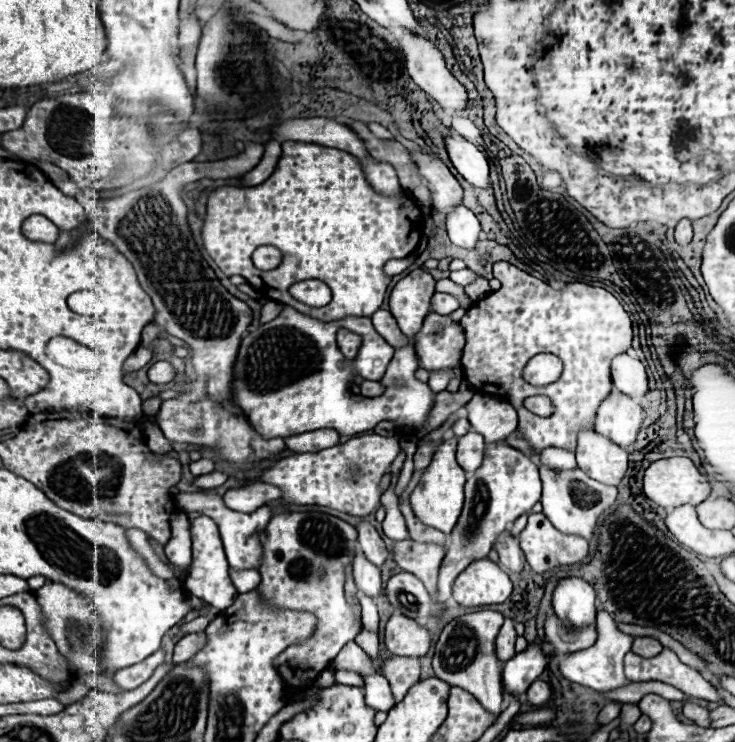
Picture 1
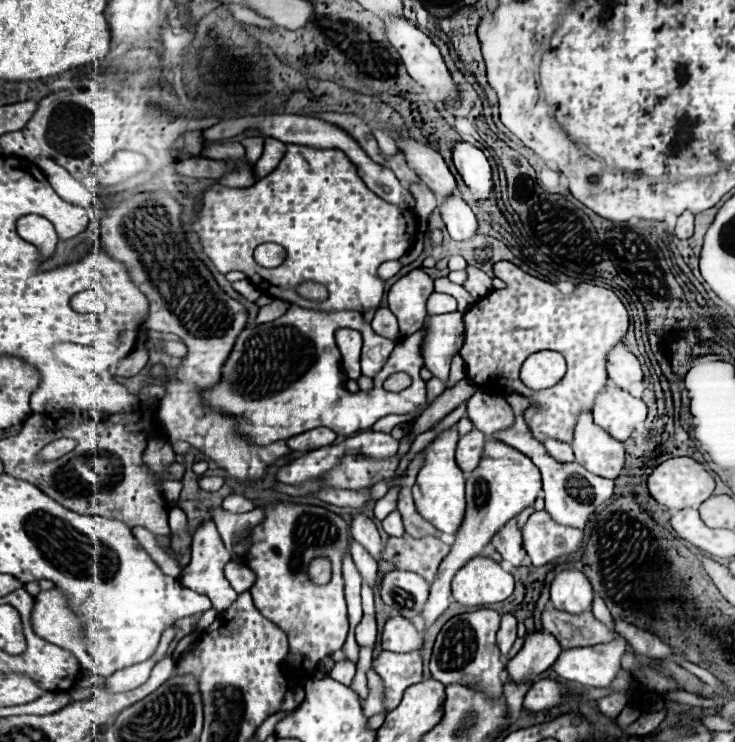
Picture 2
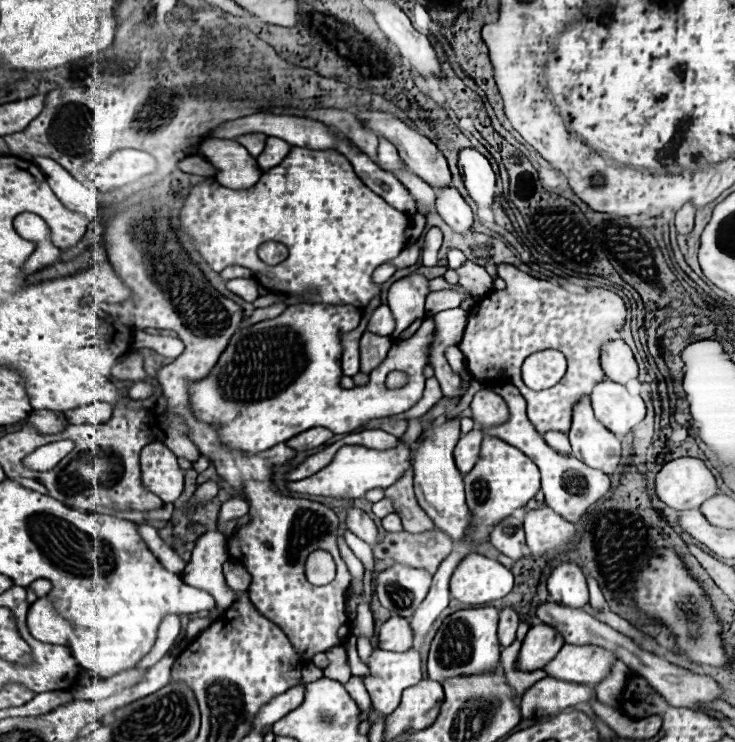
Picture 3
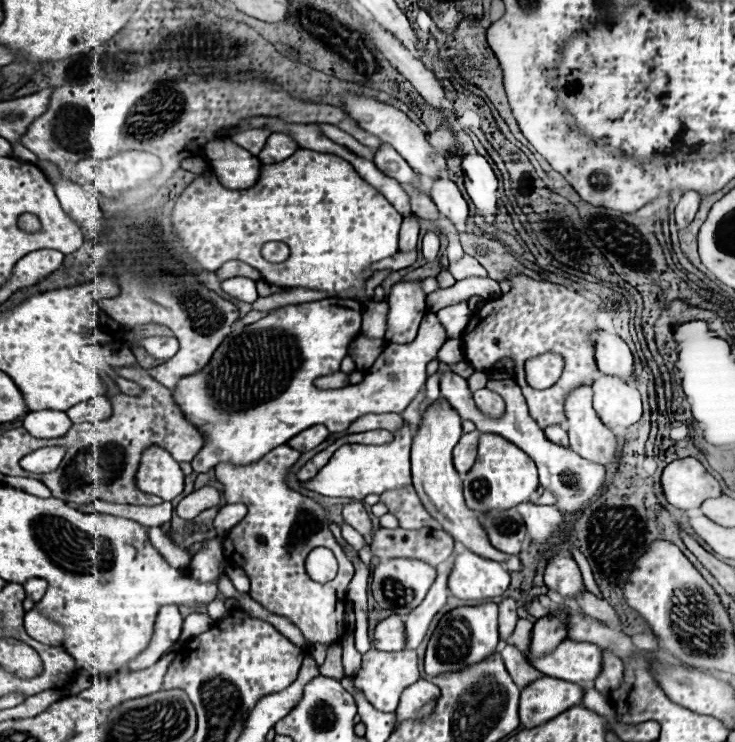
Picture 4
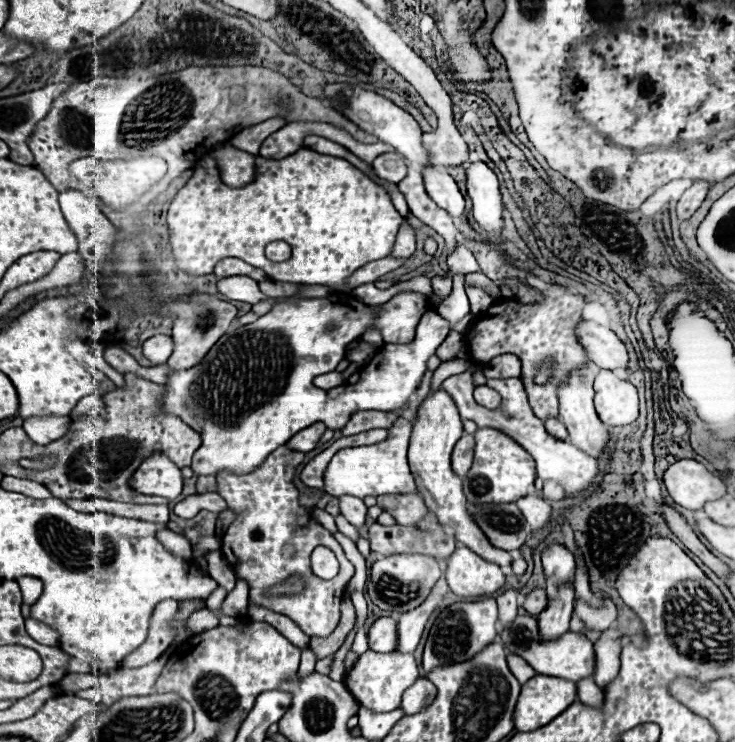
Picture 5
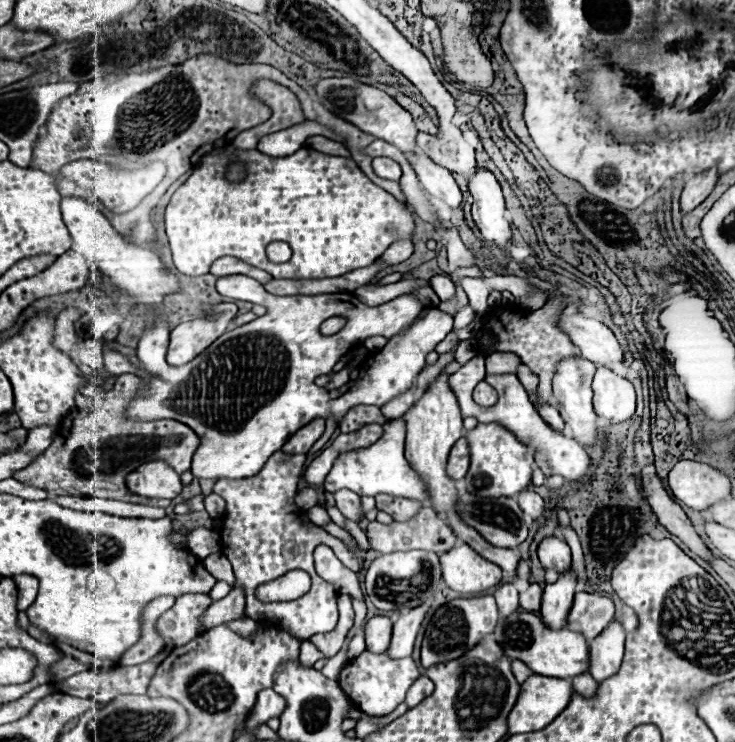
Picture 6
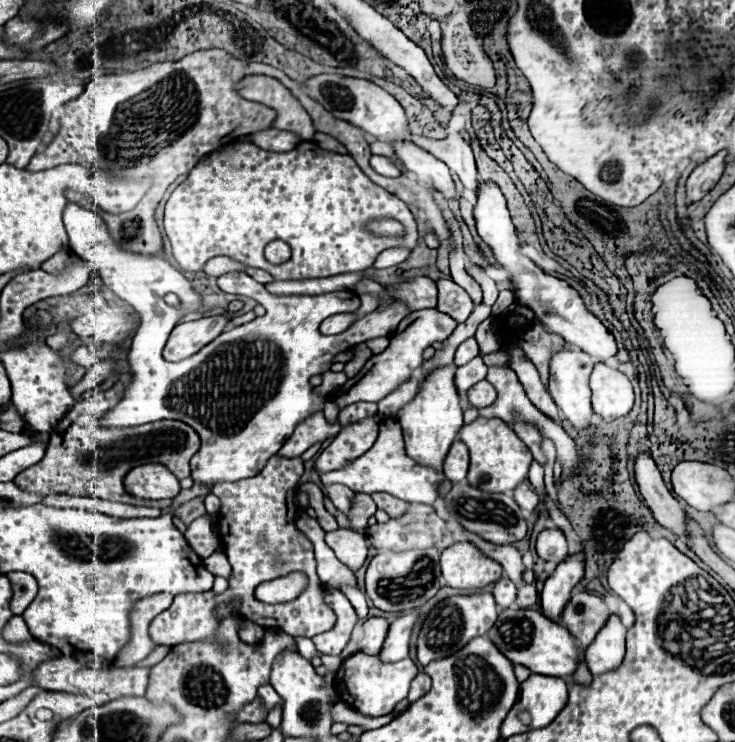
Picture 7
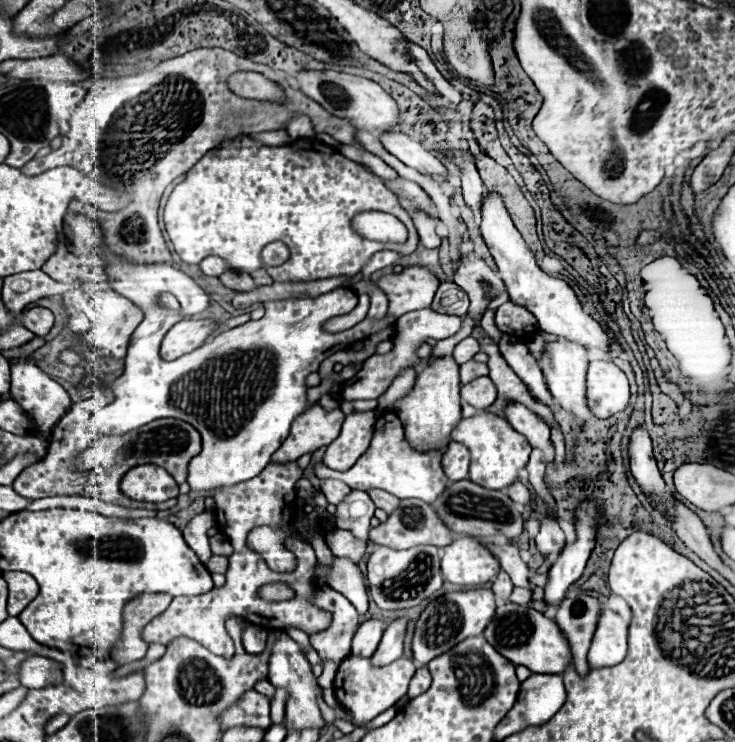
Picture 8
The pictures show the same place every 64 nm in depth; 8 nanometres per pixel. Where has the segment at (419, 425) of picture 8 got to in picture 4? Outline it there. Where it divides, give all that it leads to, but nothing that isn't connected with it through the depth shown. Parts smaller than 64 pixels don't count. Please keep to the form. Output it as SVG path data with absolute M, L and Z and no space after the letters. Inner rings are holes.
M444 398L430 404L422 412L422 424L412 442L412 484L418 492L418 496L422 498L422 504L428 510L428 514L454 540L462 542L468 550L472 550L484 558L504 564L508 554L500 554L500 550L496 550L488 542L488 534L482 530L476 512L468 510L464 504L462 480L452 464L452 448L458 444L460 436L462 436L462 424L460 424L460 416L456 414L456 410L452 410L452 406Z

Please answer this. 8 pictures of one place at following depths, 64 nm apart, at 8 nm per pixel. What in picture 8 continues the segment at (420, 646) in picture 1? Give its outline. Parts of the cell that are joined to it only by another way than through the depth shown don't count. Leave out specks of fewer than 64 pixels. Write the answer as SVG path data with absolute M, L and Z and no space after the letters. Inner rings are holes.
M382 620L362 622L352 640L352 656L370 658L376 652L384 630L386 630L386 624Z

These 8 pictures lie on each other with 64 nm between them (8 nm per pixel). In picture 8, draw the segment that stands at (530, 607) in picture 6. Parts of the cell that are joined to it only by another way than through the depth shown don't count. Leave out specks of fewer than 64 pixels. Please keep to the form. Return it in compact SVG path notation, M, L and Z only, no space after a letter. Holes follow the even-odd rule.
M514 588L512 598L510 598L510 602L516 602L520 606L526 606L530 600L532 600L532 590L528 588Z

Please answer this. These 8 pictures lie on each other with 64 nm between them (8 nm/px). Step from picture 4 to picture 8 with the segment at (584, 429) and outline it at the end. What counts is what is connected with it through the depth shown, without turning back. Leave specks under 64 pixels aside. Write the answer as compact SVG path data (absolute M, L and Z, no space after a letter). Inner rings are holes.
M558 338L556 342L548 344L548 352L542 358L542 372L546 376L546 384L548 390L552 392L552 396L556 398L556 402L572 416L584 416L590 414L588 404L586 404L586 372L588 372L588 356L586 356L586 348L574 344L574 342L566 342L564 338Z

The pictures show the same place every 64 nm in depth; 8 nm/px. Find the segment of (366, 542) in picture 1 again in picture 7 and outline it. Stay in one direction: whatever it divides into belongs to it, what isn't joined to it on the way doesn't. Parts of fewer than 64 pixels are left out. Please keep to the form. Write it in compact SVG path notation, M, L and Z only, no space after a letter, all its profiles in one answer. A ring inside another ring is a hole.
M330 486L326 488L328 490L328 496L330 500L334 502L334 506L342 512L342 514L348 514L350 508L352 508L352 500L356 494L352 494L352 490L348 490L346 486Z

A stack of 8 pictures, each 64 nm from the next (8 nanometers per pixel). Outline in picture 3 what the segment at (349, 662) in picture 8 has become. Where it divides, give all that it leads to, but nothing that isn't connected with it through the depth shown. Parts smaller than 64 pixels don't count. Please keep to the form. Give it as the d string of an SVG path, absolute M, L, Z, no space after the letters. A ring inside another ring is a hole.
M416 648L408 650L408 652L392 652L388 650L374 650L372 656L368 658L368 668L370 674L364 676L364 686L370 692L372 704L378 712L382 712L384 716L392 714L402 698L402 692L414 684L418 684L422 680L422 666L420 666L420 654Z

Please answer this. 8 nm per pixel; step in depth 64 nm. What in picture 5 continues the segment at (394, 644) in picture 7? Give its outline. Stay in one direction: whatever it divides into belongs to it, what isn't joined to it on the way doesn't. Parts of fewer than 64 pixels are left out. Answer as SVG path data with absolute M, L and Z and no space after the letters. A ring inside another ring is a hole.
M432 588L430 596L426 598L426 602L416 608L416 610L410 610L408 614L402 614L400 620L398 620L398 652L414 652L420 638L422 638L422 632L424 632L424 626L430 618L430 614L438 608L438 604L442 602L442 594Z

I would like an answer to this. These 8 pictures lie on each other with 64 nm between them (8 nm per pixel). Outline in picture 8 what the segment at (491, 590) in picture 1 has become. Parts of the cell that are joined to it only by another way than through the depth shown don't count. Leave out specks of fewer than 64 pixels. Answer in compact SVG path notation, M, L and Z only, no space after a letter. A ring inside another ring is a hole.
M474 538L454 540L444 548L444 580L458 586L480 586L494 580L500 572L498 560Z

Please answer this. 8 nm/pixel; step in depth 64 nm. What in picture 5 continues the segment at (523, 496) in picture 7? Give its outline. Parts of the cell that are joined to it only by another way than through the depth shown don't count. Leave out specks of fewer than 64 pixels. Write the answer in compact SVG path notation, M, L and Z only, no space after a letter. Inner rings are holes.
M528 494L526 498L520 498L520 502L516 502L516 506L520 508L520 512L524 514L526 522L530 524L530 528L534 532L546 530L546 526L552 522L552 506L548 502L544 502L542 498Z

